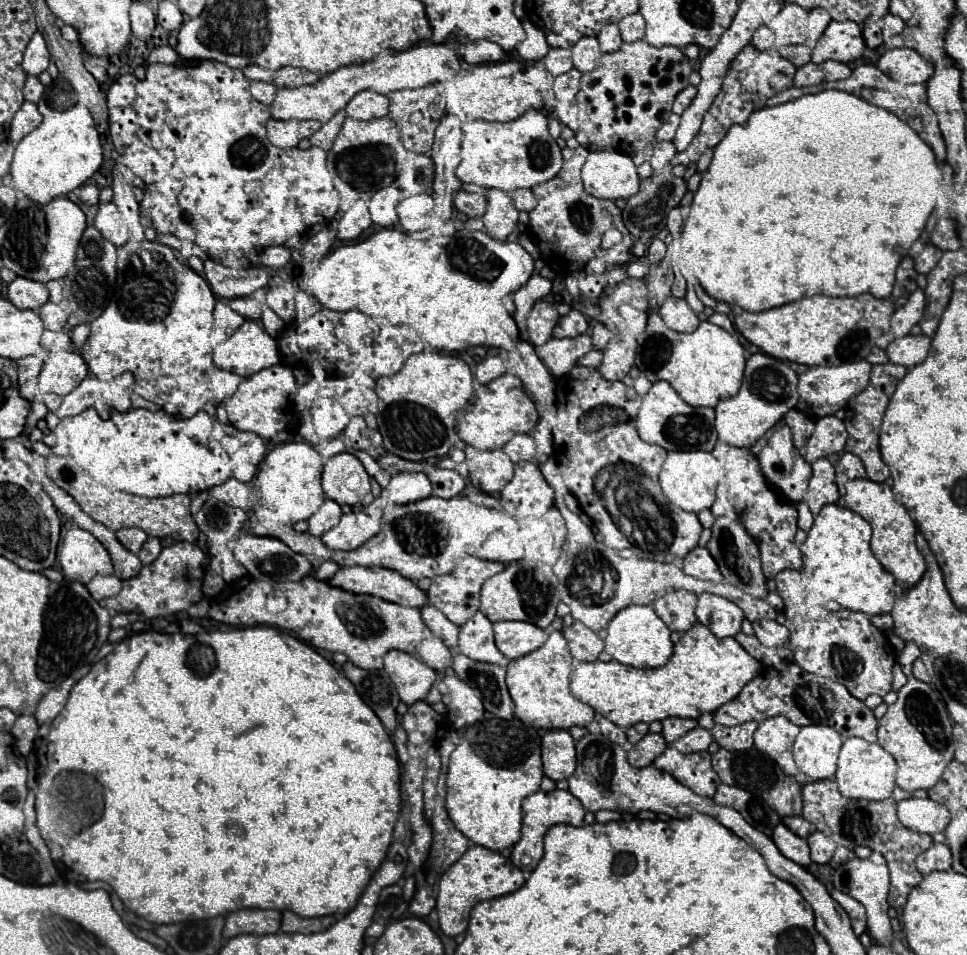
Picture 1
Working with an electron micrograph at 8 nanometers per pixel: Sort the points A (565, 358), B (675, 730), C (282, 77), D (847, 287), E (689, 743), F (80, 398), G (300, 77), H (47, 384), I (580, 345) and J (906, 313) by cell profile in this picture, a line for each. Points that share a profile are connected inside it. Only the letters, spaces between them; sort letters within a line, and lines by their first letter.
A I
B
C G
D
E
F
H
J

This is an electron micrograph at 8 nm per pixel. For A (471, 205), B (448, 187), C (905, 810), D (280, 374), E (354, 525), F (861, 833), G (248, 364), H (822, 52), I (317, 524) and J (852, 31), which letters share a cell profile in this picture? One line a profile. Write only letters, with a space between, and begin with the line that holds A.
A
B
C
D
E
F
G
H J
I

